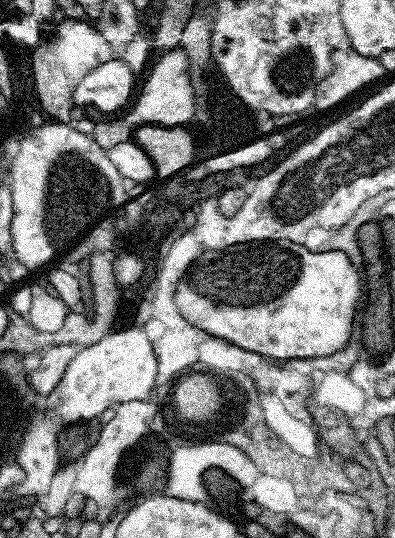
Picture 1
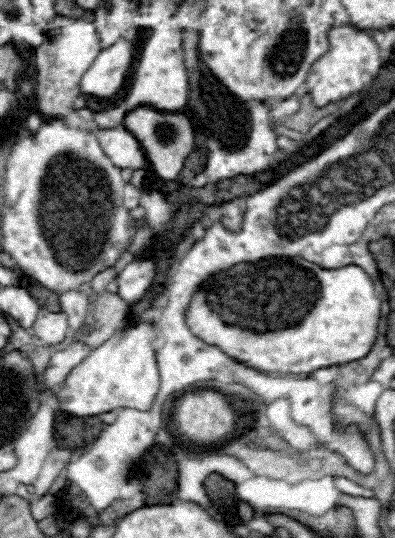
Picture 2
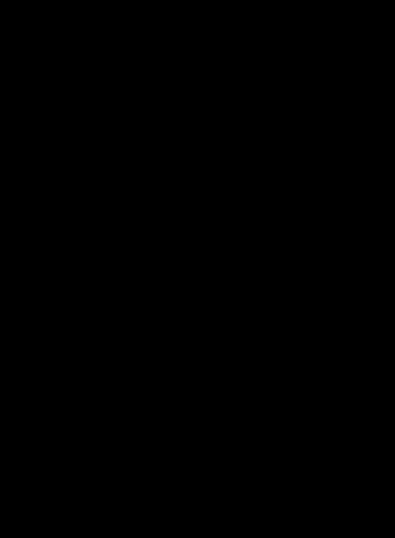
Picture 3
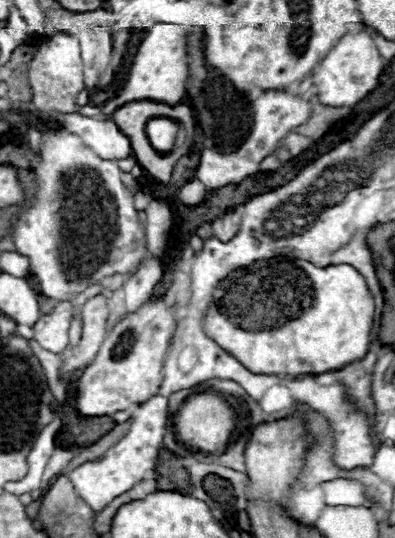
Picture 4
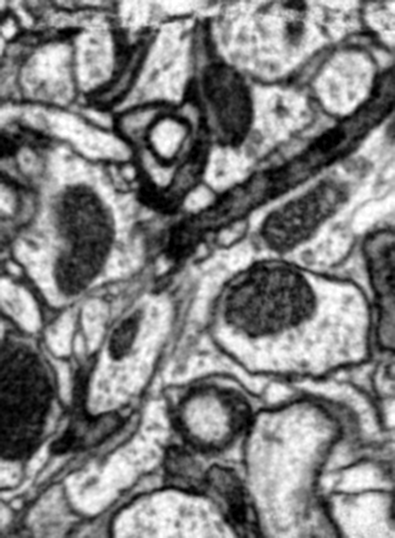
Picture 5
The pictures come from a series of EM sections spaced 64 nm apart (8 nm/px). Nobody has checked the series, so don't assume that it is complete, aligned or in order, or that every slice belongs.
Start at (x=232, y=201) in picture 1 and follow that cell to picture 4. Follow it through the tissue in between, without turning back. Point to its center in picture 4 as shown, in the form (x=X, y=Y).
(x=224, y=229)

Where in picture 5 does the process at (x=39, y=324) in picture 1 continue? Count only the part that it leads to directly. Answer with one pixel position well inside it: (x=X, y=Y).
(x=59, y=336)

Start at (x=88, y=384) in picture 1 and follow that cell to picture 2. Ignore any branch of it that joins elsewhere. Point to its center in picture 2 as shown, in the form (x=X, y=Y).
(x=123, y=373)

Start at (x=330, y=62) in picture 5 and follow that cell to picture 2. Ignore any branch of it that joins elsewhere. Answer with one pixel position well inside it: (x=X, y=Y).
(x=354, y=59)

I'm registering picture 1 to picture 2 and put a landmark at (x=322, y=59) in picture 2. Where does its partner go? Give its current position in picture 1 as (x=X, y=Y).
(x=331, y=80)

